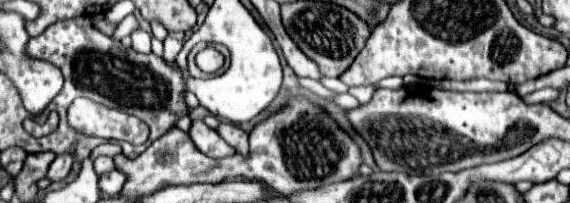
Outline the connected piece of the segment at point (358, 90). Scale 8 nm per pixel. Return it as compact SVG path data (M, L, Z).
M369 85L369 87L353 87L353 89L349 89L349 93L351 93L353 97L359 99L359 103L367 103L367 99L373 97L375 91L377 91L377 89L375 89L373 85Z

